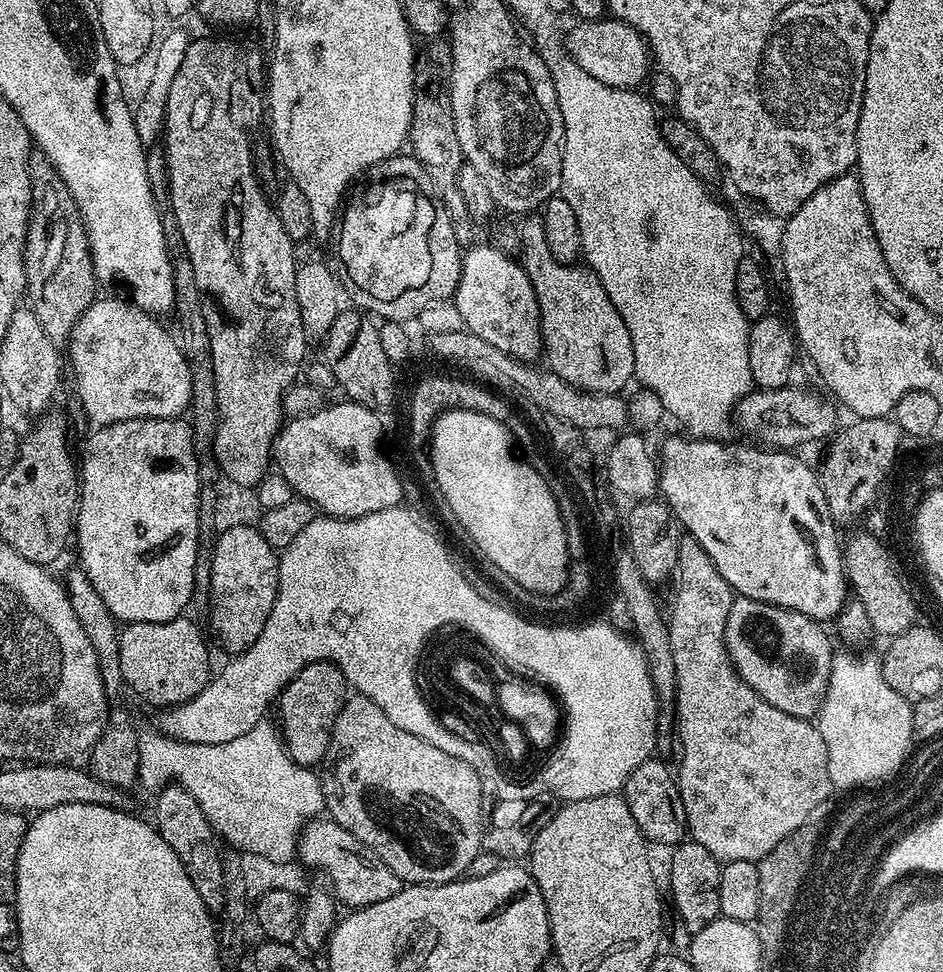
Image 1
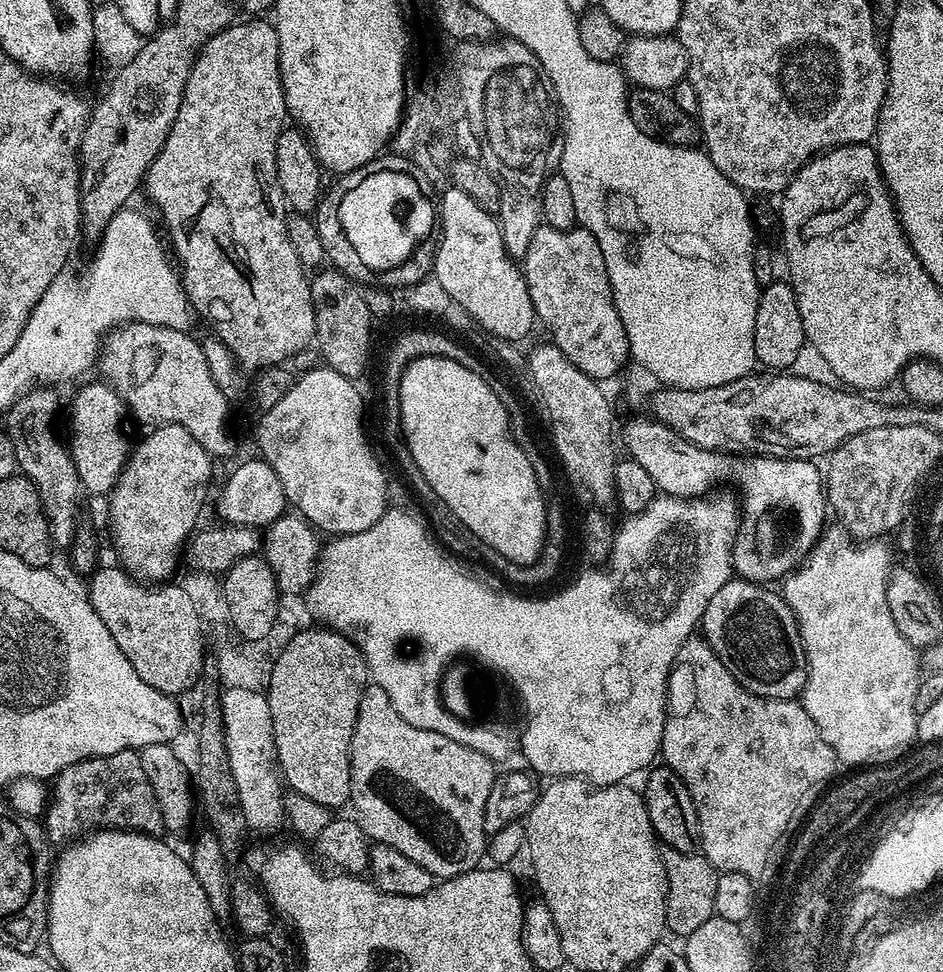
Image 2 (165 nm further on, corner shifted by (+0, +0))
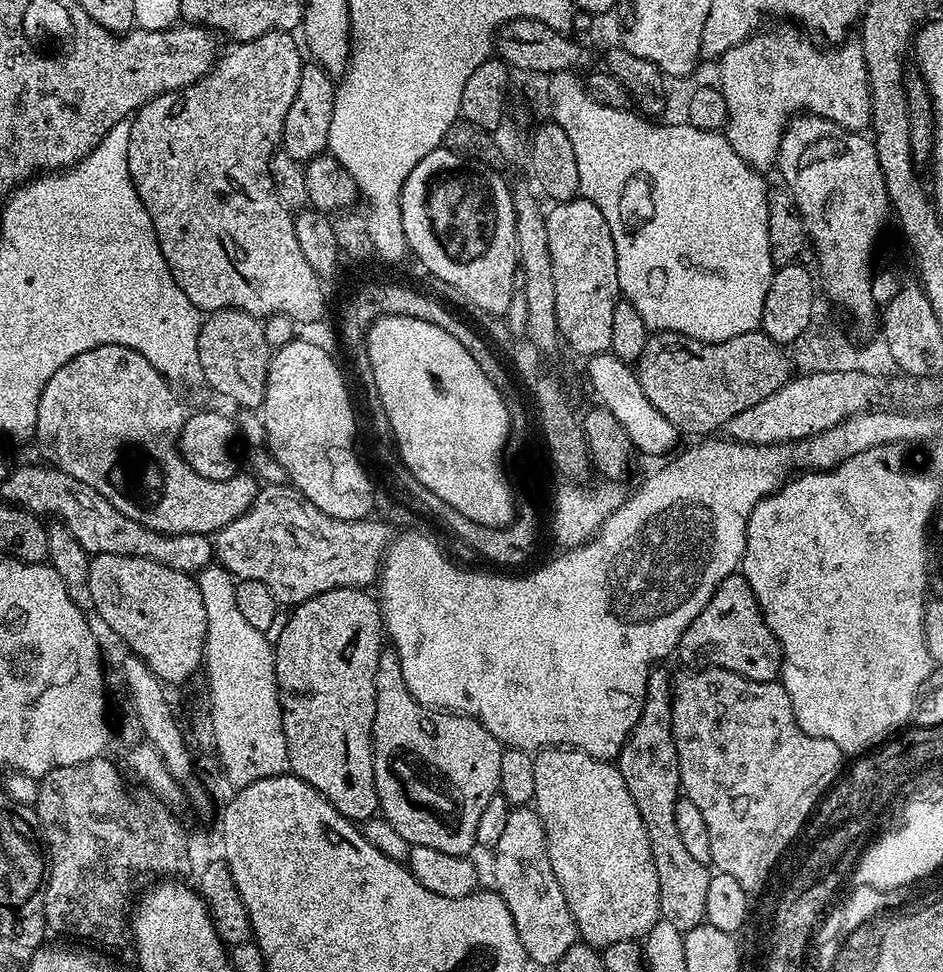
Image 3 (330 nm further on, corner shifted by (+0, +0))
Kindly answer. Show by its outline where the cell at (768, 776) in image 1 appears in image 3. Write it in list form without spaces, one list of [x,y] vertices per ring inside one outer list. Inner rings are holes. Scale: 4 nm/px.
[[[711,666],[699,670],[688,670],[685,673],[685,676],[677,675],[672,686],[672,733],[680,763],[680,787],[687,800],[694,802],[694,806],[698,806],[698,811],[706,822],[706,834],[710,834],[711,867],[716,872],[731,874],[748,893],[756,894],[756,891],[759,893],[763,889],[767,873],[770,872],[768,863],[772,863],[779,855],[787,853],[796,835],[799,834],[800,828],[804,827],[822,797],[835,784],[841,754],[838,746],[834,746],[834,742],[807,736],[801,730],[794,718],[792,699],[790,694],[786,694],[783,683],[776,682],[771,686],[761,686],[752,680],[742,678],[736,672]]]

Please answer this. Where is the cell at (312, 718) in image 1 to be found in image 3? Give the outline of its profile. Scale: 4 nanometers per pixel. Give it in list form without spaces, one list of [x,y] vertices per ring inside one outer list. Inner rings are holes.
[[[335,588],[326,590],[306,602],[295,605],[291,609],[292,617],[281,623],[280,637],[275,637],[276,649],[276,689],[280,695],[280,713],[282,714],[282,730],[286,734],[286,750],[288,751],[288,768],[291,775],[302,778],[318,794],[322,794],[338,810],[338,814],[345,816],[353,822],[363,822],[373,819],[377,815],[380,803],[374,786],[374,766],[372,765],[372,727],[374,726],[374,706],[376,705],[376,691],[374,690],[374,678],[378,674],[378,658],[382,651],[382,617],[378,607],[378,600],[371,591],[363,588]]]

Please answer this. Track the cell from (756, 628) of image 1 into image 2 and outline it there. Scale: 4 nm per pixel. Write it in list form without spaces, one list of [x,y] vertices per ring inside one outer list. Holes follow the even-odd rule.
[[[733,578],[710,598],[704,617],[699,622],[702,639],[718,654],[718,658],[734,674],[734,678],[755,696],[765,696],[775,700],[794,700],[803,693],[808,677],[808,659],[804,653],[804,643],[798,630],[798,622],[779,591],[767,592],[767,587],[754,580]]]

